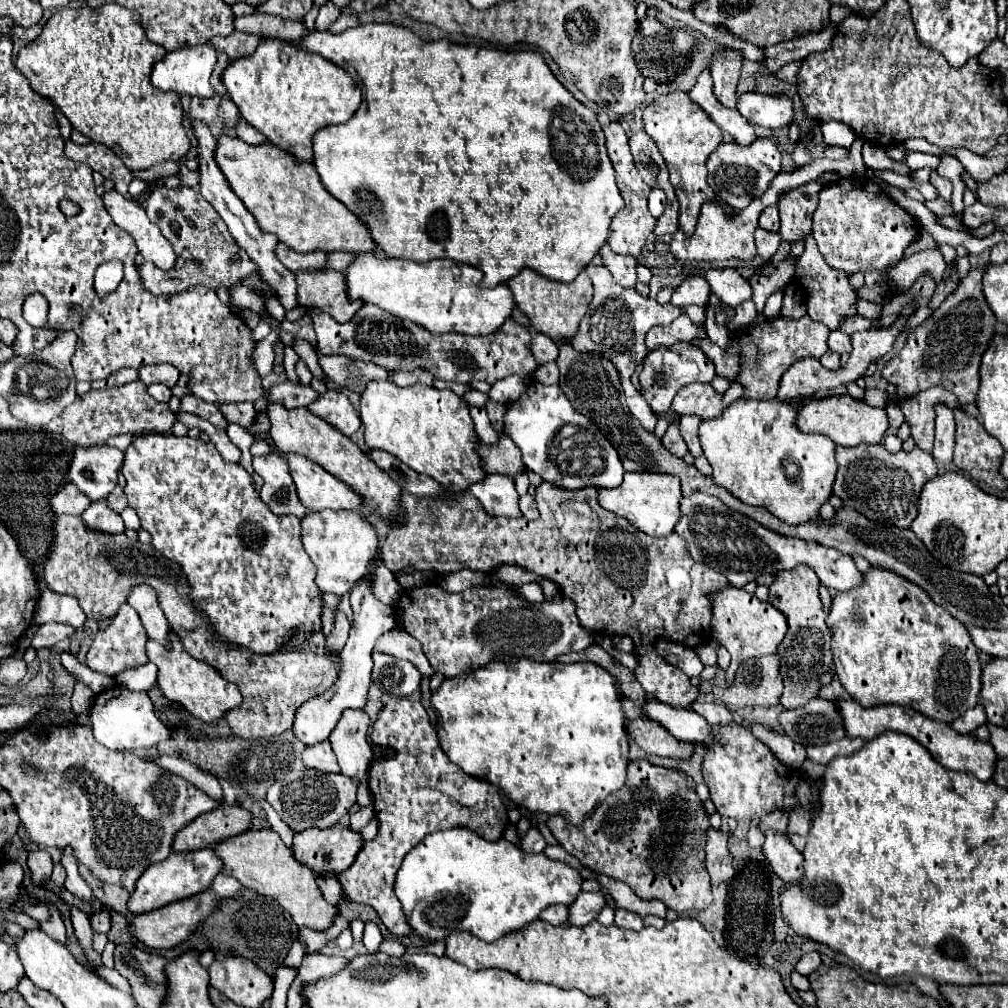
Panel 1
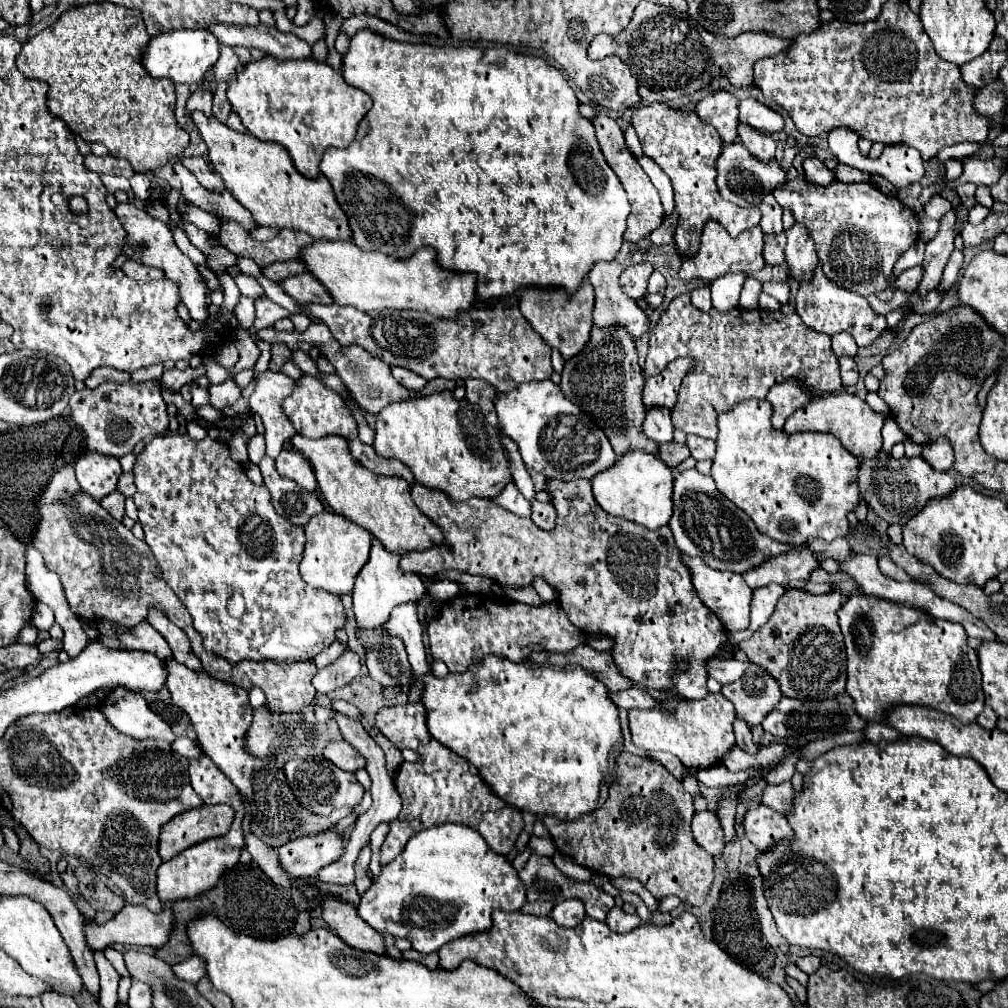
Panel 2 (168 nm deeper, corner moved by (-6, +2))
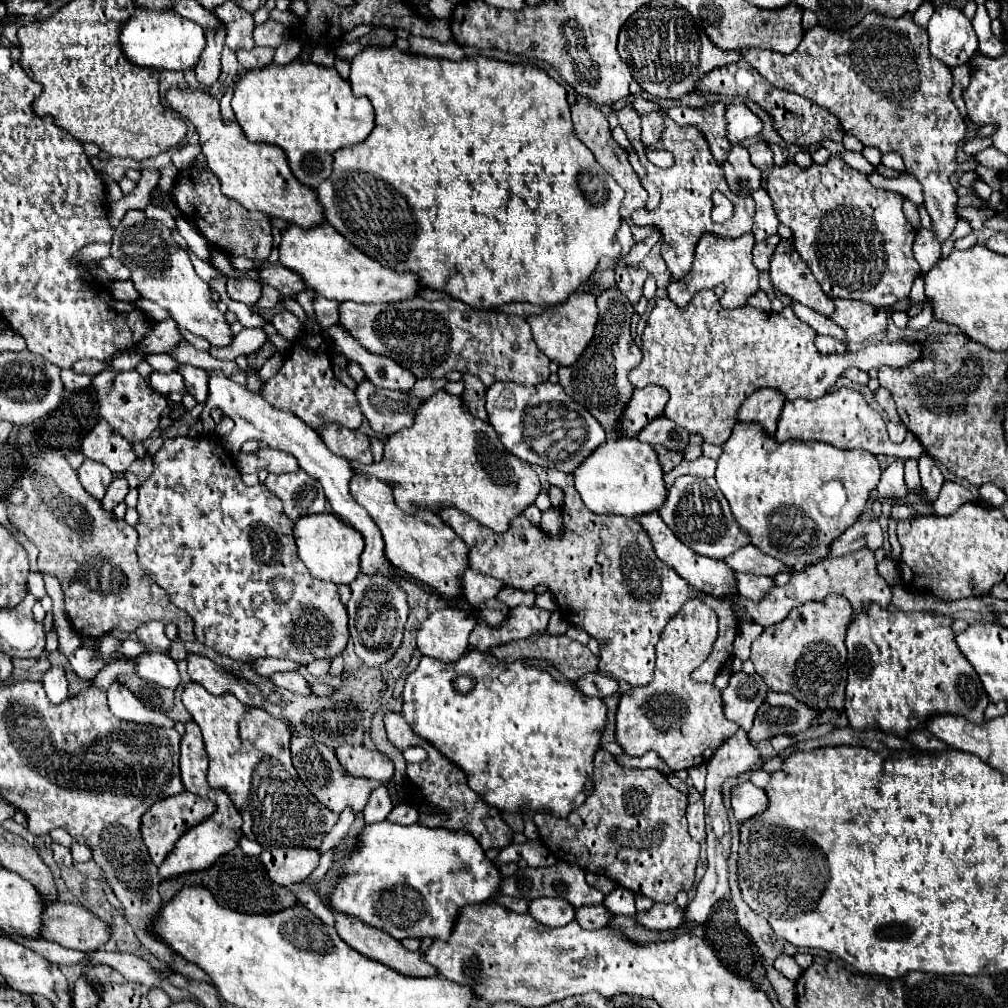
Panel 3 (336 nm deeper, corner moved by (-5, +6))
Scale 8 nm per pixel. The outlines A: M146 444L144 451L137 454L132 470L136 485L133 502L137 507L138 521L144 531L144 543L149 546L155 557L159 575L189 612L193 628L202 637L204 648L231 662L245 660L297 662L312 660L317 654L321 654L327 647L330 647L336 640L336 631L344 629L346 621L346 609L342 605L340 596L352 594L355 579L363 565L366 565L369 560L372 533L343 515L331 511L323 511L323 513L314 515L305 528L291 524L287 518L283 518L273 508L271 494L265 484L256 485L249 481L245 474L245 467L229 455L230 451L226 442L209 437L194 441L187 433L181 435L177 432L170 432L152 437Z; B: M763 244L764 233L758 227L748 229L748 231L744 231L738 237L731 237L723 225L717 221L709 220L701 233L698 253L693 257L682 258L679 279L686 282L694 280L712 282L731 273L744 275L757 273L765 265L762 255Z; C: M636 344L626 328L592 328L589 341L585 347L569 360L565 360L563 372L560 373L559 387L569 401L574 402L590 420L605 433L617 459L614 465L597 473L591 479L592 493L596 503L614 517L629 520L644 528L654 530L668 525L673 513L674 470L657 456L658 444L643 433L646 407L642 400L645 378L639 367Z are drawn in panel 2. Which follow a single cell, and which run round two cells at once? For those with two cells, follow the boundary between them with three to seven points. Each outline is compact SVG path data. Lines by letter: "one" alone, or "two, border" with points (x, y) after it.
A: two, border (304, 528), (305, 541), (298, 564), (298, 572), (311, 586), (323, 588), (339, 596)
B: one
C: two, border (656, 456), (651, 452), (629, 449), (617, 457)

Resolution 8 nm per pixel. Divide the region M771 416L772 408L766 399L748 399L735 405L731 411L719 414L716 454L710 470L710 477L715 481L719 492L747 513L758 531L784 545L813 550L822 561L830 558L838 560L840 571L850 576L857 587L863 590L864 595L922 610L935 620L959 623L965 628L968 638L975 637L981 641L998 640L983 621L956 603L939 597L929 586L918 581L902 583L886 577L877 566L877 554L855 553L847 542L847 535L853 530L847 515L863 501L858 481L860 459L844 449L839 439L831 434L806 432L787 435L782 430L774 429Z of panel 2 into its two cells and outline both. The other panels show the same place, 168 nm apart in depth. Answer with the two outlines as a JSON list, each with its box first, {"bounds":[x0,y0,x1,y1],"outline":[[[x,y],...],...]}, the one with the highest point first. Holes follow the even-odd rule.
[{"bounds":[710,399,861,547],"outline":[[[748,399],[731,411],[719,414],[716,454],[710,477],[723,496],[747,513],[757,530],[774,541],[791,547],[808,546],[810,540],[831,542],[852,532],[847,515],[861,503],[858,474],[860,459],[843,448],[837,437],[825,433],[806,432],[787,435],[774,429],[772,408],[766,399]]]},{"bounds":[806,537,998,641],"outline":[[[840,537],[831,542],[810,540],[806,548],[813,550],[822,561],[830,558],[838,560],[840,562],[840,571],[850,576],[852,580],[856,582],[857,587],[863,590],[864,595],[886,599],[887,601],[922,610],[935,620],[947,620],[959,623],[965,628],[968,638],[975,637],[981,641],[998,640],[998,637],[993,634],[991,629],[989,629],[983,621],[974,617],[974,615],[967,611],[967,609],[963,609],[963,607],[956,603],[951,603],[948,599],[939,597],[933,589],[930,589],[929,586],[926,586],[925,584],[920,584],[918,581],[902,583],[902,581],[895,581],[895,579],[891,579],[891,577],[886,577],[881,571],[879,571],[880,569],[877,566],[877,554],[870,553],[868,555],[863,555],[861,553],[855,553],[847,541],[848,539],[846,537]]]}]

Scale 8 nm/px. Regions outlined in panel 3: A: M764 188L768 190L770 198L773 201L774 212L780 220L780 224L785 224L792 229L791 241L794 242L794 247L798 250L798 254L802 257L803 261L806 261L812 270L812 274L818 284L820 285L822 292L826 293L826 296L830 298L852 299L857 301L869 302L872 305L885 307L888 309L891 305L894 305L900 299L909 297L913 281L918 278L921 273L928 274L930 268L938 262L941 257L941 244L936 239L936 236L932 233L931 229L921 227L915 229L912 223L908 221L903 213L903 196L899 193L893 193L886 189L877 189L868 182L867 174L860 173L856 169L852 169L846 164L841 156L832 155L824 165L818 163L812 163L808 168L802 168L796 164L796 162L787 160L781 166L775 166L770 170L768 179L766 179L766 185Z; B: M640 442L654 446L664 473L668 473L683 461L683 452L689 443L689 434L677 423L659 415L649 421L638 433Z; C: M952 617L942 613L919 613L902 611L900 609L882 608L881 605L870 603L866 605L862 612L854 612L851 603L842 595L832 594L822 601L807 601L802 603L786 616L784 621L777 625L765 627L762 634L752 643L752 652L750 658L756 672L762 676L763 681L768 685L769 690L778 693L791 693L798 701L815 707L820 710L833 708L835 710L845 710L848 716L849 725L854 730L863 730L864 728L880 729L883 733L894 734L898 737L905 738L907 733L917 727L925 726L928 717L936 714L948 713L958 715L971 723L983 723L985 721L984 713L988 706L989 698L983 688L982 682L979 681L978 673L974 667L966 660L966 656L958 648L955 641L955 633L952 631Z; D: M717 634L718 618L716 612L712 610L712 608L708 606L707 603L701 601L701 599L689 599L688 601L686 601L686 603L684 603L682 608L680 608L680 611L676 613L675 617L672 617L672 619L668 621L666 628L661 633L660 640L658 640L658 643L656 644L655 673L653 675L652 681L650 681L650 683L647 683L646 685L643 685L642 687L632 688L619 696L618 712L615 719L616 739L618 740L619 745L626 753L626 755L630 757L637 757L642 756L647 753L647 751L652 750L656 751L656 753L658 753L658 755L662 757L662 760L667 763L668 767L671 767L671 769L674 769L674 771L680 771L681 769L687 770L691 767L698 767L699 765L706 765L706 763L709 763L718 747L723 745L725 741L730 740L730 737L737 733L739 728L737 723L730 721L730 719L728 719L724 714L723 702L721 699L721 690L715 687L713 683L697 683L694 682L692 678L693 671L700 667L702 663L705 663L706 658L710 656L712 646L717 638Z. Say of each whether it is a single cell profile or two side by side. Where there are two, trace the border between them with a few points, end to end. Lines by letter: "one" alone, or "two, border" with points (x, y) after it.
A: two, border (917, 229), (912, 244), (912, 254), (922, 272)
B: two, border (654, 446), (659, 443), (681, 453)
C: two, border (855, 612), (847, 624), (843, 640), (846, 648), (846, 683), (843, 689), (843, 708)
D: one

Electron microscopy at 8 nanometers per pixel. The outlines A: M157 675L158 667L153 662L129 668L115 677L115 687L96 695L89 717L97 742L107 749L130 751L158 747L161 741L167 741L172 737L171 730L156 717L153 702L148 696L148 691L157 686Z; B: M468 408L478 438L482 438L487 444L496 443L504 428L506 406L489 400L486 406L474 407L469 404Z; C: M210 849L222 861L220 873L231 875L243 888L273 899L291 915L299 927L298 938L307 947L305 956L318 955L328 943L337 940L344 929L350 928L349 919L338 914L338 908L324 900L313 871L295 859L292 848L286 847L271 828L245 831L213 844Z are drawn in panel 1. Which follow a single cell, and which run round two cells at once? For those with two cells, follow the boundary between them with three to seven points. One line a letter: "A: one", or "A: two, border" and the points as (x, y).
A: two, border (117, 683), (127, 686), (131, 690), (147, 693)
B: two, border (486, 406), (486, 414), (490, 425), (499, 433)
C: two, border (337, 913), (326, 929), (317, 930), (304, 926), (299, 928)

